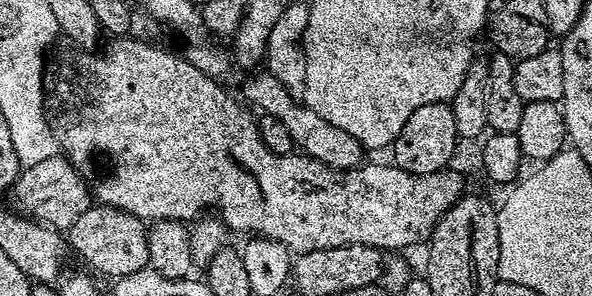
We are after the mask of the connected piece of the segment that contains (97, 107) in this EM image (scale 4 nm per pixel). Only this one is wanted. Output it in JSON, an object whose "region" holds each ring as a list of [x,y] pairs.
{"region":[[[129,35],[109,40],[110,43],[105,47],[104,53],[76,51],[73,57],[58,58],[52,73],[50,69],[50,88],[46,93],[48,122],[52,124],[52,130],[56,133],[59,152],[67,157],[68,162],[80,172],[81,179],[88,184],[88,192],[99,204],[126,211],[145,223],[158,221],[192,223],[207,210],[204,208],[213,201],[217,209],[215,212],[231,232],[233,229],[236,233],[248,233],[244,235],[270,237],[272,240],[282,243],[293,254],[299,255],[347,245],[369,245],[381,251],[389,251],[388,249],[404,249],[407,245],[418,244],[419,241],[427,242],[432,236],[434,227],[440,222],[442,214],[460,200],[465,192],[463,179],[458,174],[452,173],[453,171],[414,175],[402,171],[395,163],[387,163],[388,165],[368,163],[358,169],[335,169],[326,163],[315,161],[313,157],[303,155],[277,157],[274,151],[270,151],[270,147],[266,147],[266,143],[262,143],[257,118],[255,116],[252,118],[253,110],[247,104],[239,105],[220,86],[221,82],[217,78],[208,77],[202,71],[198,71],[198,67],[191,65],[182,55],[176,54],[175,57],[174,54],[167,53],[166,50],[159,49],[156,45],[147,45],[146,42],[135,41],[134,38],[135,36]]]}

